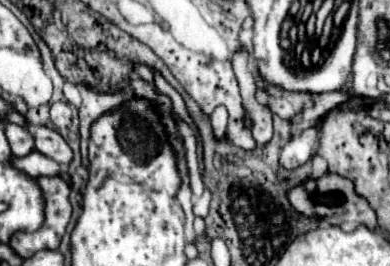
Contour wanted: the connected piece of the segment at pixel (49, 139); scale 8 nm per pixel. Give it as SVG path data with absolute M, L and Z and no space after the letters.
M39 126L33 136L35 136L35 148L41 154L53 158L59 164L69 164L73 160L73 150L69 148L69 144L63 140L63 136L57 130Z

